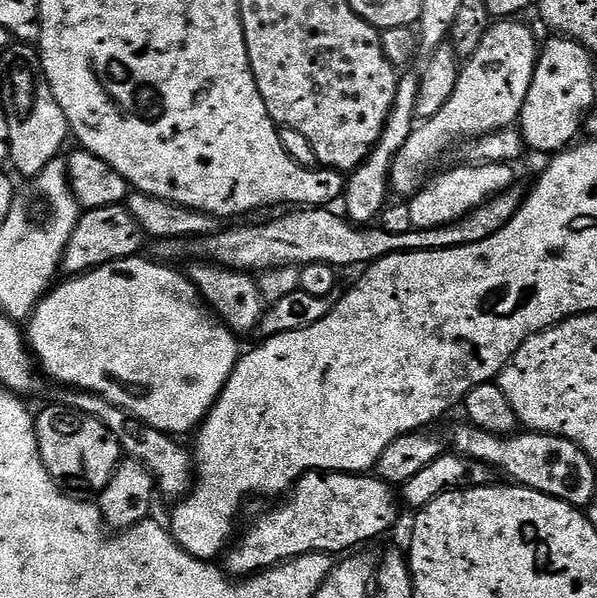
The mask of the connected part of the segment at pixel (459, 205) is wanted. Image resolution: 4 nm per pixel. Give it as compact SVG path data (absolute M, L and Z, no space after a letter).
M482 162L463 164L448 170L445 174L437 173L411 195L408 207L410 220L415 228L438 228L458 220L463 214L469 214L476 206L487 202L493 194L500 193L506 186L517 181L513 167L506 162Z

